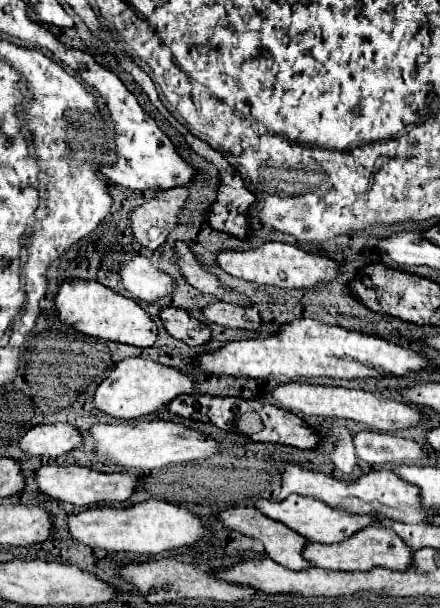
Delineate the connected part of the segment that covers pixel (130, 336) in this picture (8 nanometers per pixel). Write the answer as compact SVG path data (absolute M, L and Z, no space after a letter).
M67 281L61 285L59 295L55 297L57 309L59 309L59 319L77 331L101 339L111 339L135 347L153 347L157 339L157 325L153 319L133 301L127 299L101 283L95 281Z

